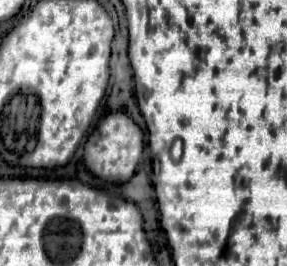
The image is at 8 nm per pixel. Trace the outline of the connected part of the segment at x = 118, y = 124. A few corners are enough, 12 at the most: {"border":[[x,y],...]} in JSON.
{"border":[[111,112],[89,134],[83,158],[95,176],[127,182],[143,130]]}

